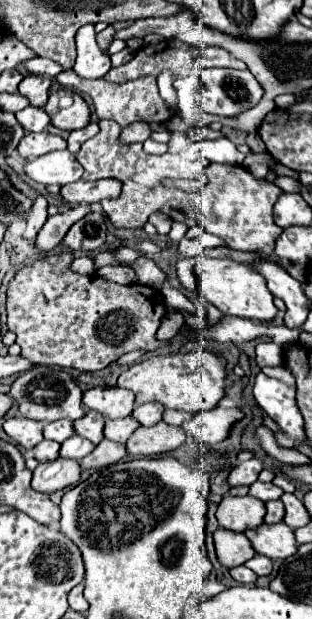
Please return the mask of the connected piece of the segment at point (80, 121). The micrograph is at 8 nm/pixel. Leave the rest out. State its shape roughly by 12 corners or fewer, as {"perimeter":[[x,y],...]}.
{"perimeter":[[70,89],[52,93],[44,109],[64,131],[90,123],[86,101]]}

